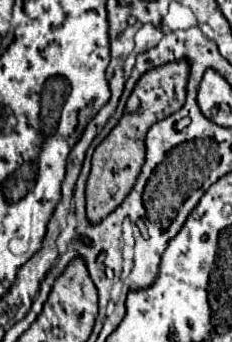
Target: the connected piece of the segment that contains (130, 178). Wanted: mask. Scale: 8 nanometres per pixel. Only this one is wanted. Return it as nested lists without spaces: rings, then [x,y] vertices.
[[[178,61],[178,63],[168,63],[162,67],[150,69],[138,79],[134,91],[128,97],[122,119],[110,131],[110,135],[96,147],[92,155],[92,171],[86,183],[86,217],[90,223],[100,223],[132,191],[146,157],[146,147],[144,147],[146,133],[156,121],[182,109],[186,99],[188,75],[190,75],[188,63]]]

